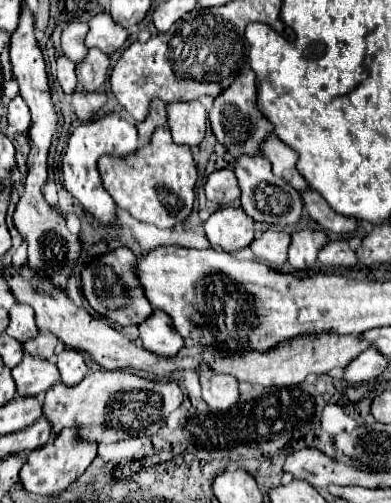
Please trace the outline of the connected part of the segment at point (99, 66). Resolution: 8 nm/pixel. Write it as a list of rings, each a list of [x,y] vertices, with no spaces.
[[[91,48],[87,58],[77,64],[77,80],[85,92],[99,92],[109,70],[109,56],[99,48]]]

